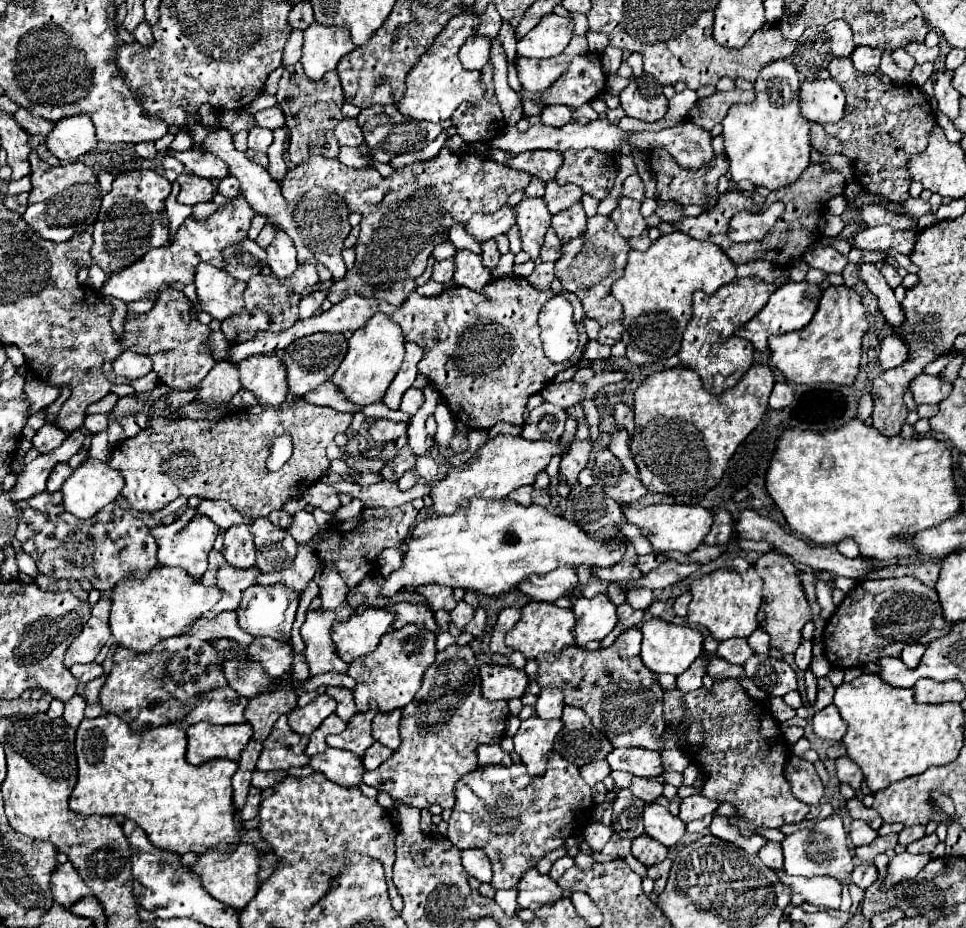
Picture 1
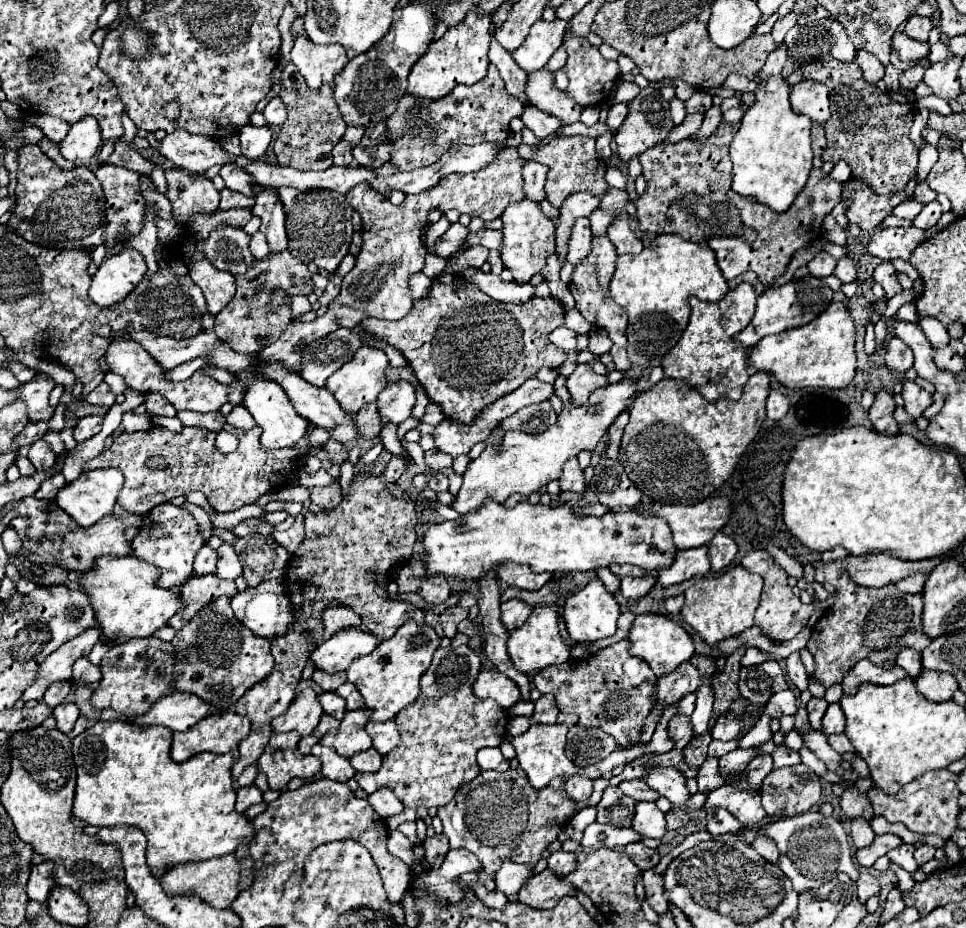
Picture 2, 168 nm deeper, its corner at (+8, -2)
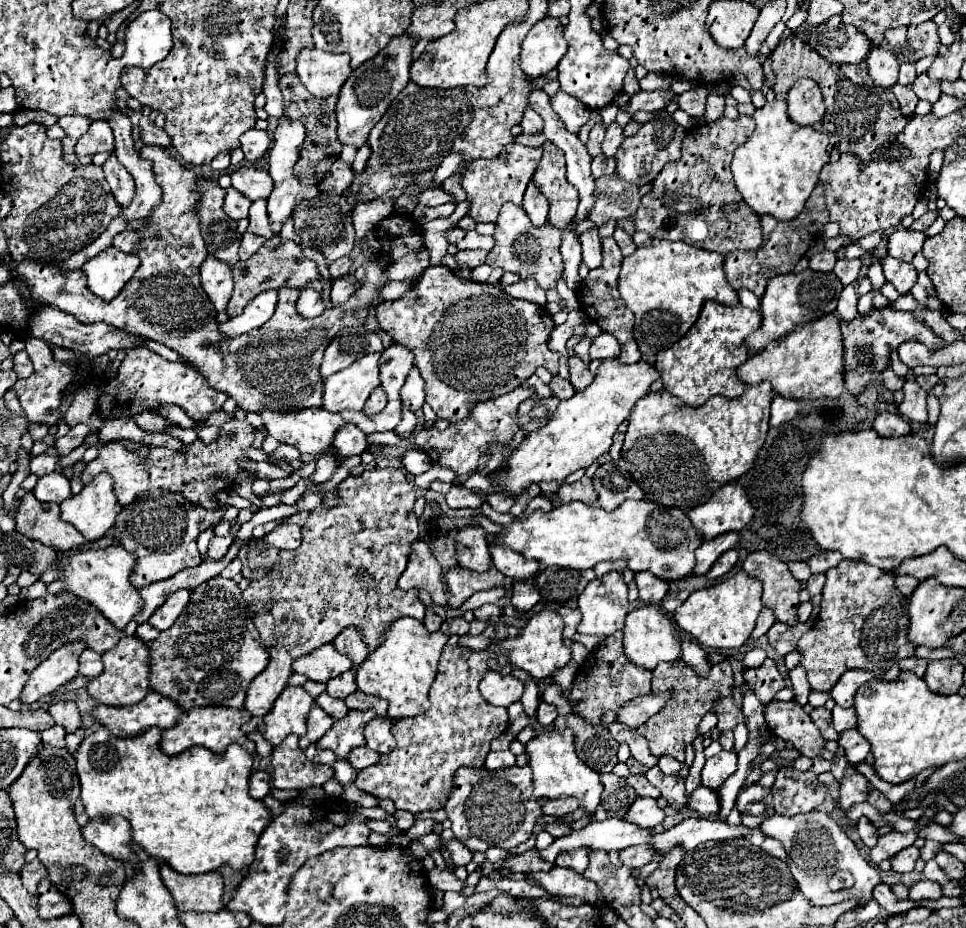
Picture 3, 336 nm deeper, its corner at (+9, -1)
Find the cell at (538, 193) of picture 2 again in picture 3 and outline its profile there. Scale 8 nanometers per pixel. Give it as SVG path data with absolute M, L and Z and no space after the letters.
M532 181L526 189L524 195L524 203L522 203L524 211L530 215L534 225L546 225L548 221L548 201L546 197L540 193L540 189L536 187L536 183Z

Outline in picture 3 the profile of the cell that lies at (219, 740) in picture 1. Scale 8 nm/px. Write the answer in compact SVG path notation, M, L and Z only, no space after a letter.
M194 707L190 711L184 711L176 725L170 729L162 731L160 739L160 749L166 755L178 755L186 751L188 747L202 745L214 753L224 753L230 743L238 741L242 737L242 725L250 719L252 715L246 709L232 709L232 707Z

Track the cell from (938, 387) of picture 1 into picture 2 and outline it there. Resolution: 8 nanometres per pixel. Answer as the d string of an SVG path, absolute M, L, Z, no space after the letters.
M911 380L903 382L903 392L901 394L903 394L903 400L905 400L905 410L911 418L919 418L923 414L923 410L933 404L931 394L927 390L919 388Z

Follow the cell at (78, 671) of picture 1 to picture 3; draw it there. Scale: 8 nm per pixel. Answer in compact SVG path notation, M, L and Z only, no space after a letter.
M86 649L82 655L80 655L80 675L88 677L88 679L94 679L102 673L102 659L98 653L94 653L92 649Z

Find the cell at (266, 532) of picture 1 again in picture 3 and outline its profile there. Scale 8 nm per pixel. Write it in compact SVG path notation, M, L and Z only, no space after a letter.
M252 539L240 549L238 559L242 561L242 575L252 581L272 571L278 559L278 549L270 547L264 539Z

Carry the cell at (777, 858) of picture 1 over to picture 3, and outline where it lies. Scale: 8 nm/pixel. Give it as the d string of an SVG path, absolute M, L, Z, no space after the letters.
M766 837L766 839L764 839L762 849L764 849L766 853L770 853L770 855L778 857L778 859L786 859L786 851L782 849L782 843L780 843L780 841L776 841L776 839L772 839L772 837Z

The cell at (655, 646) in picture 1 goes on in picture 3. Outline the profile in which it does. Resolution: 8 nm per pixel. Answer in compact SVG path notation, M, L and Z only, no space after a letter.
M646 605L628 613L626 625L624 625L624 651L630 661L646 669L654 669L662 661L676 661L682 655L680 641L676 641L674 637L674 627L672 627L670 617L664 615L654 605Z

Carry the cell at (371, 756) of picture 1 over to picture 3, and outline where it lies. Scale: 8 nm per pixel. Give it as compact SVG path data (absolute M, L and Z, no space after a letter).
M356 747L350 755L348 755L348 761L350 761L350 765L354 767L354 769L364 769L364 767L370 767L370 765L376 765L378 763L378 759L380 759L380 755L378 753L374 753L372 749L368 749L368 747Z

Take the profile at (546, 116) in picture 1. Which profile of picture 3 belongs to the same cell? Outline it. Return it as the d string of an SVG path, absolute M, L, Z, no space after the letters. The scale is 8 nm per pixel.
M528 107L528 109L524 111L524 117L522 117L520 125L522 125L524 133L532 133L532 135L534 135L534 133L540 133L540 131L542 131L544 121L542 121L542 117L540 117L532 107Z

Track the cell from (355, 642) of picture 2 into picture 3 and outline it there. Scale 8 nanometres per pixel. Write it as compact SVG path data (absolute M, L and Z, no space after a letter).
M332 643L318 647L316 651L310 651L306 657L294 661L294 673L300 673L316 683L326 683L348 669L352 669L352 661L346 655L338 653Z

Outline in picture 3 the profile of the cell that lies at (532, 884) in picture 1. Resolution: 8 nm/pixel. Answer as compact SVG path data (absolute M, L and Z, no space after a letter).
M552 867L548 873L534 873L532 883L544 887L550 895L556 897L582 897L588 903L596 905L596 885L594 881L586 879L584 875L566 869L566 867Z

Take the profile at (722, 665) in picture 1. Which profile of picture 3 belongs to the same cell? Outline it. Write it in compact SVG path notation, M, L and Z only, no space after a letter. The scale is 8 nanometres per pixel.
M658 693L658 695L646 695L646 697L638 697L634 701L630 701L630 705L624 705L622 709L618 709L618 723L636 729L640 725L644 725L652 715L656 715L662 707L664 701L670 699L670 693Z

